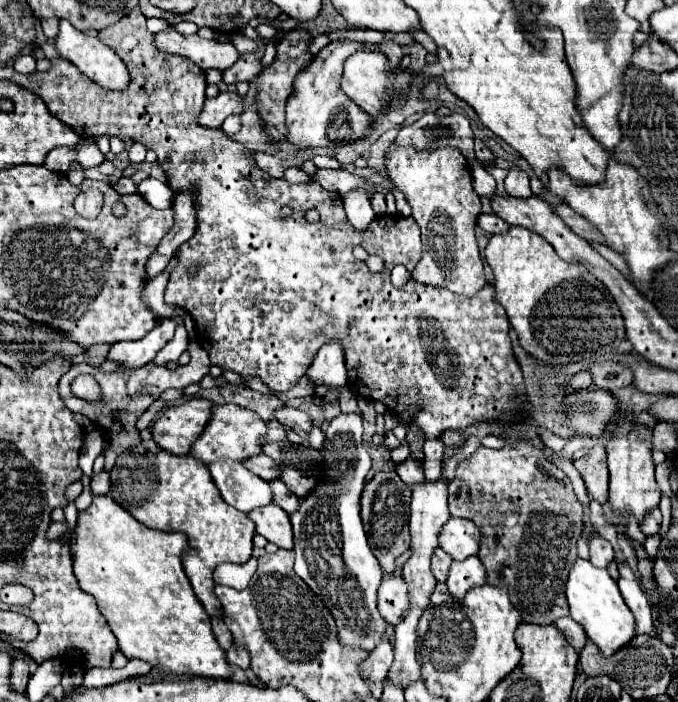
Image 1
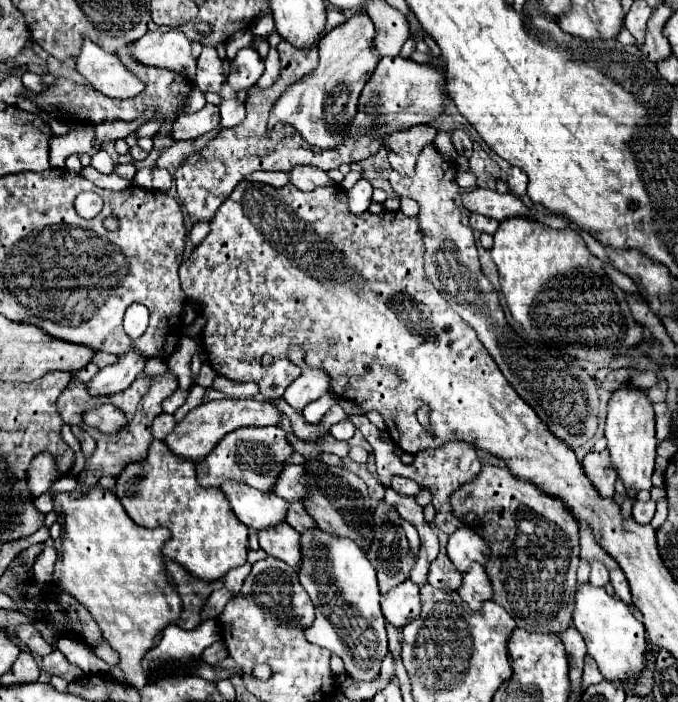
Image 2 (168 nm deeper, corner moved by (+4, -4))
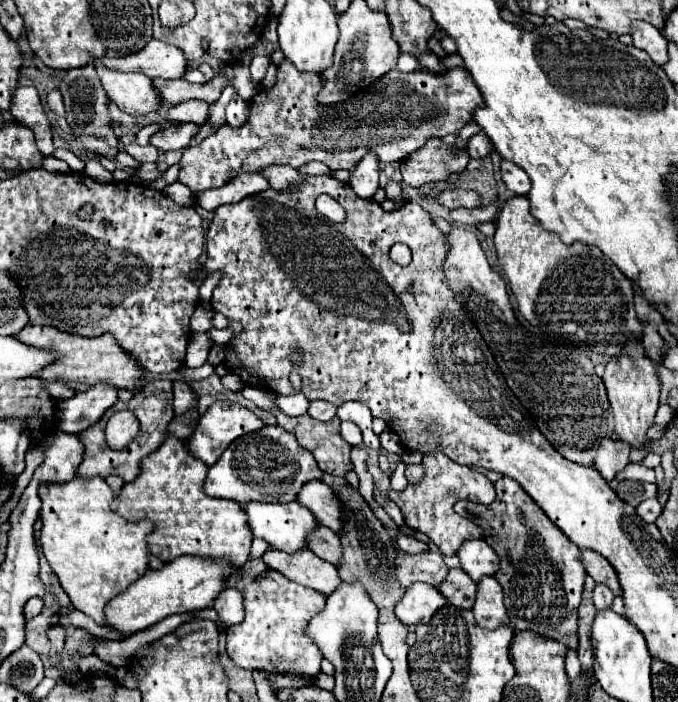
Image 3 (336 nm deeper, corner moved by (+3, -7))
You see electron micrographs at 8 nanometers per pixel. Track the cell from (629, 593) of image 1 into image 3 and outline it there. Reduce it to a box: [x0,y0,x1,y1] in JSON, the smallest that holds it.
[581,550,621,596]

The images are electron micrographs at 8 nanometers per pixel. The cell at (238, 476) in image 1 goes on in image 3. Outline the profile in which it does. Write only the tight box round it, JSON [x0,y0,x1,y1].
[245,502,317,552]

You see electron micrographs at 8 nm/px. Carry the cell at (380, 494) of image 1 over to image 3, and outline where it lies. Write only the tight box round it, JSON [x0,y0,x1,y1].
[397,552,449,586]

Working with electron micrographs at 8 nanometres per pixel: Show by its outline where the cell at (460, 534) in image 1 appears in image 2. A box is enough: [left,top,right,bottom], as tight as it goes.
[446,527,490,573]

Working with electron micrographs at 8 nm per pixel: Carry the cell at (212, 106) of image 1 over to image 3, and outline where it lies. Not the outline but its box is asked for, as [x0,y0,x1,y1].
[149,124,199,152]

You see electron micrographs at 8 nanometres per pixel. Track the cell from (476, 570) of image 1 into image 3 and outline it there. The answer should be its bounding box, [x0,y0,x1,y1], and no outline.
[473,576,509,628]

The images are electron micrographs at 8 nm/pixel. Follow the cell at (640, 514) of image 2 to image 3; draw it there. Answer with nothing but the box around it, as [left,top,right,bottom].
[637,498,661,522]

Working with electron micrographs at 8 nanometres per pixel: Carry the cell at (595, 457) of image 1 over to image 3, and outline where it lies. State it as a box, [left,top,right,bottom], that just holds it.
[595,438,629,482]

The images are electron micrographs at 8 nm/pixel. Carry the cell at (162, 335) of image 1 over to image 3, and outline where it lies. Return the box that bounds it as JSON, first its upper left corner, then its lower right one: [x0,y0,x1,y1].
[57,384,117,434]

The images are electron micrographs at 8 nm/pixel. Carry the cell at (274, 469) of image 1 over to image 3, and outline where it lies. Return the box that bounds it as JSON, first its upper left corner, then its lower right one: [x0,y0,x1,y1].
[297,480,341,534]

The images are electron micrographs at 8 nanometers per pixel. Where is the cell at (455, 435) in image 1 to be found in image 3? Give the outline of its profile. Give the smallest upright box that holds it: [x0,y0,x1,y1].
[389,450,495,556]

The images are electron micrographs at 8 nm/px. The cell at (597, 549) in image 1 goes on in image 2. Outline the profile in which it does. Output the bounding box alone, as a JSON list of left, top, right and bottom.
[590,561,608,585]

